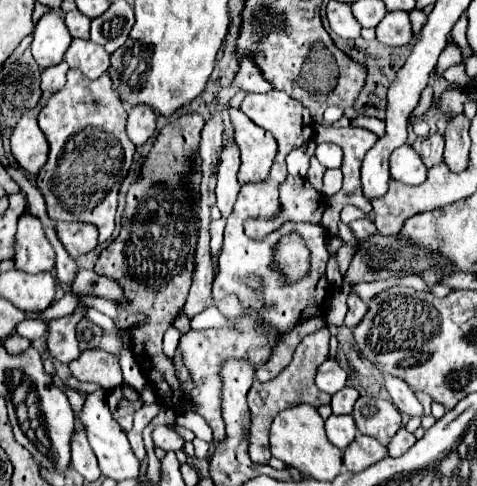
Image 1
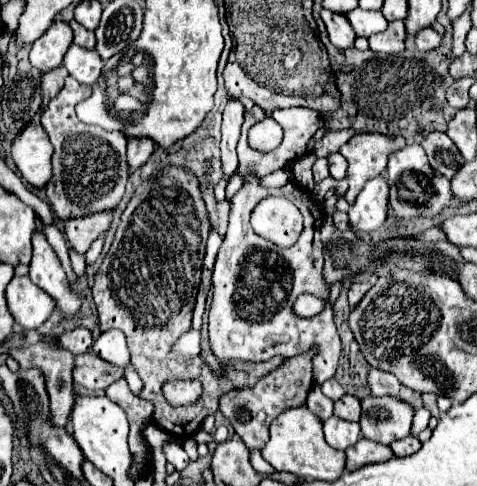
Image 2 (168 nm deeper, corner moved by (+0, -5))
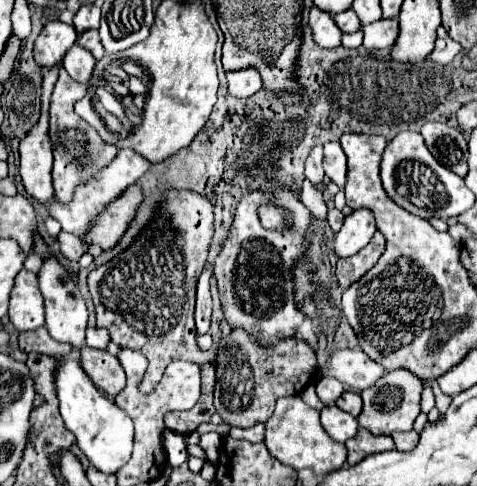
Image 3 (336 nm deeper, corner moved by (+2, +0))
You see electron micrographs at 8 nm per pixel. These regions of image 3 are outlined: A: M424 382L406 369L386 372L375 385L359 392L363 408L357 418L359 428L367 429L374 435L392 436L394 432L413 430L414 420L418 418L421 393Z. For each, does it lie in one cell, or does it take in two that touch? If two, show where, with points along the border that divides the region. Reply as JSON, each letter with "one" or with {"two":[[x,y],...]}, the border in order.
{"A":"one"}

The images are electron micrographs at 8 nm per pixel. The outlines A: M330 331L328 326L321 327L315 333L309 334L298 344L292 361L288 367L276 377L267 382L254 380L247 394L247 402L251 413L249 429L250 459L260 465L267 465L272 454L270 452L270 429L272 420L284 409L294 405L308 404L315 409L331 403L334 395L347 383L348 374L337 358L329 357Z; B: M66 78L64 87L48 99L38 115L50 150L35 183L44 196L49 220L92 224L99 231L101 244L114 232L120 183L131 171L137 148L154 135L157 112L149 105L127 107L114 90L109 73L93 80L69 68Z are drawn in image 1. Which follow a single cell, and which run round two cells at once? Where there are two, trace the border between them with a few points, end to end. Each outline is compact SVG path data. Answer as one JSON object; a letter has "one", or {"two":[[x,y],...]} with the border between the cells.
{"A":{"two":[[328,357],[317,367],[314,382],[330,396]]},"B":{"two":[[127,107],[126,134],[138,146]]}}

